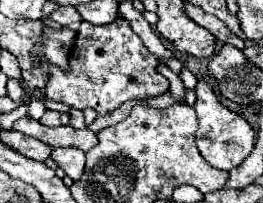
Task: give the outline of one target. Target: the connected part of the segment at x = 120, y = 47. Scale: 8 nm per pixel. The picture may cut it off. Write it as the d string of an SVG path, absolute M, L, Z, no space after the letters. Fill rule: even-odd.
M118 18L116 22L104 26L82 22L68 62L68 70L52 66L52 74L48 74L46 96L80 110L96 108L100 116L118 108L126 100L160 96L168 92L170 86L168 78L156 70L156 56L148 52L142 38L128 26L126 18Z

